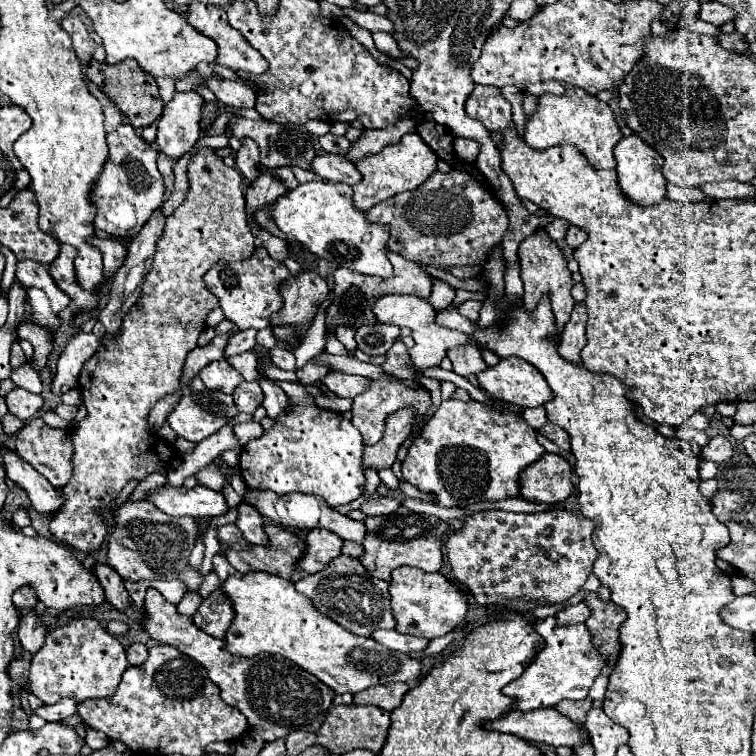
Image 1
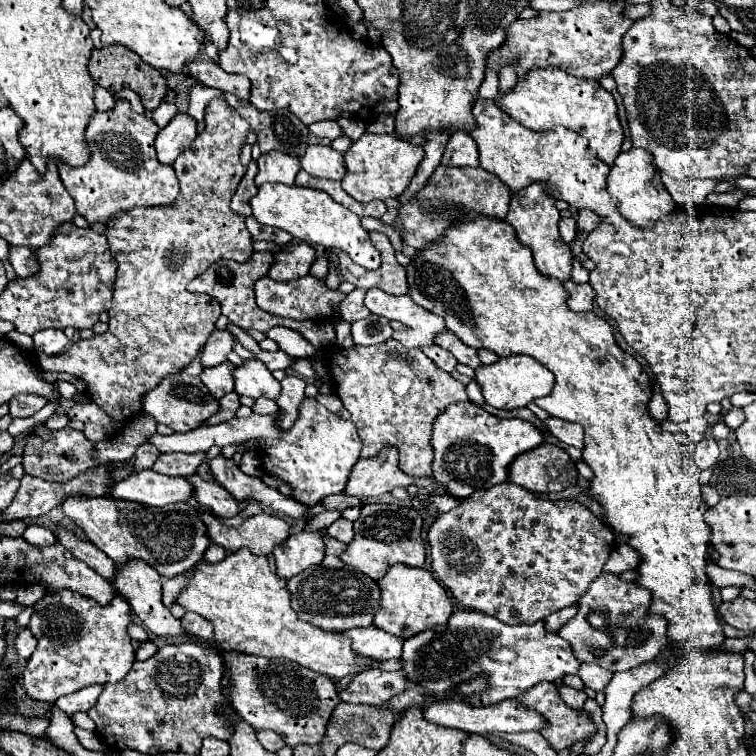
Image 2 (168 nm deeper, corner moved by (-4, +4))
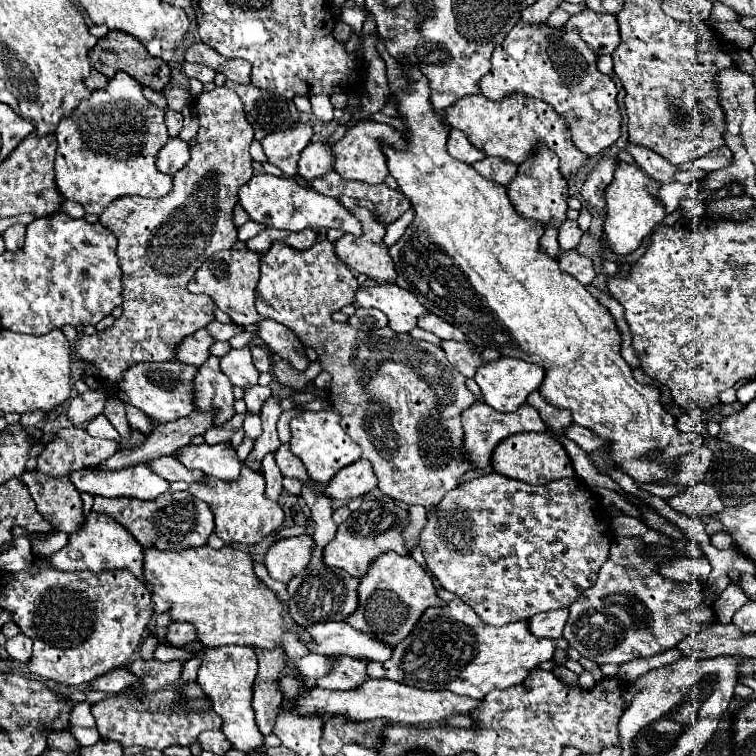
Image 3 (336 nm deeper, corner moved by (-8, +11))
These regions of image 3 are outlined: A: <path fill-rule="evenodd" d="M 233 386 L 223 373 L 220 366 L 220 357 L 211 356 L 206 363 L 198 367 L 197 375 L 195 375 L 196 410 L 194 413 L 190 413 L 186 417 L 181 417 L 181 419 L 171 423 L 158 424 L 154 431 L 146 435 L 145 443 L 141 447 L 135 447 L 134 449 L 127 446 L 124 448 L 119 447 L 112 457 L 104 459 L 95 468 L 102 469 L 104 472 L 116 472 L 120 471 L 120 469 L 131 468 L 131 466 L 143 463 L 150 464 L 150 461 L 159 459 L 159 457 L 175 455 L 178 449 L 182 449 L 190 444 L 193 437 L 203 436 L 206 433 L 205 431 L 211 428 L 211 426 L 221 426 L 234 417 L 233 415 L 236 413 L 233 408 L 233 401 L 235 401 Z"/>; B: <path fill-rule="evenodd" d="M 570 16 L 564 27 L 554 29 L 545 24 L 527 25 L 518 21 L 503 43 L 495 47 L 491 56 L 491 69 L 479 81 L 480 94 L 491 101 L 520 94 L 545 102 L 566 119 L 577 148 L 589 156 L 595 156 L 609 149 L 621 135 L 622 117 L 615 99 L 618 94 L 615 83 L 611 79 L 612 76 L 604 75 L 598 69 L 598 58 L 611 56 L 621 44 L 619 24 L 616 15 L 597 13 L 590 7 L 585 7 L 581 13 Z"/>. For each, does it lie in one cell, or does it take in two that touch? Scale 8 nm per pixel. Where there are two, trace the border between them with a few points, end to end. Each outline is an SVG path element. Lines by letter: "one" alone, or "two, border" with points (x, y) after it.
A: two, border (196, 410), (214, 410), (216, 415), (212, 420), (213, 425)
B: two, border (563, 28), (566, 30), (573, 29), (598, 57)

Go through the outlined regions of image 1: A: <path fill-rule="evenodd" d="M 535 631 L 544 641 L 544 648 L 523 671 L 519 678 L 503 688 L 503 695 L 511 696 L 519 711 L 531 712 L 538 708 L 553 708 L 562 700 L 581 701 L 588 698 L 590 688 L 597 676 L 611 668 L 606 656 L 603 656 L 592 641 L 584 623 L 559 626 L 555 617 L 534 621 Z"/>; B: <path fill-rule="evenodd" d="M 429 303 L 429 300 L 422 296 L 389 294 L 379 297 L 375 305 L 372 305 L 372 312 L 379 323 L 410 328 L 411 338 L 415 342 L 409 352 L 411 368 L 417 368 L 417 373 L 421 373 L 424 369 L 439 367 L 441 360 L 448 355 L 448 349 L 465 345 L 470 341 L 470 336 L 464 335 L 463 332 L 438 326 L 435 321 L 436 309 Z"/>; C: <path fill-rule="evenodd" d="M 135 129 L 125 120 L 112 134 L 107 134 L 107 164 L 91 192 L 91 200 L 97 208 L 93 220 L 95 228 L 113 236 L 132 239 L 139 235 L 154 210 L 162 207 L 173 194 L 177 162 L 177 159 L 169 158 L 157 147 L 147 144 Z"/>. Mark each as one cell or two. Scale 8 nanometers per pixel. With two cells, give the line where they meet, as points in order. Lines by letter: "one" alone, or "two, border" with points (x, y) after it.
A: one
B: one
C: two, border (158, 151), (155, 163), (163, 180), (161, 200), (163, 203)

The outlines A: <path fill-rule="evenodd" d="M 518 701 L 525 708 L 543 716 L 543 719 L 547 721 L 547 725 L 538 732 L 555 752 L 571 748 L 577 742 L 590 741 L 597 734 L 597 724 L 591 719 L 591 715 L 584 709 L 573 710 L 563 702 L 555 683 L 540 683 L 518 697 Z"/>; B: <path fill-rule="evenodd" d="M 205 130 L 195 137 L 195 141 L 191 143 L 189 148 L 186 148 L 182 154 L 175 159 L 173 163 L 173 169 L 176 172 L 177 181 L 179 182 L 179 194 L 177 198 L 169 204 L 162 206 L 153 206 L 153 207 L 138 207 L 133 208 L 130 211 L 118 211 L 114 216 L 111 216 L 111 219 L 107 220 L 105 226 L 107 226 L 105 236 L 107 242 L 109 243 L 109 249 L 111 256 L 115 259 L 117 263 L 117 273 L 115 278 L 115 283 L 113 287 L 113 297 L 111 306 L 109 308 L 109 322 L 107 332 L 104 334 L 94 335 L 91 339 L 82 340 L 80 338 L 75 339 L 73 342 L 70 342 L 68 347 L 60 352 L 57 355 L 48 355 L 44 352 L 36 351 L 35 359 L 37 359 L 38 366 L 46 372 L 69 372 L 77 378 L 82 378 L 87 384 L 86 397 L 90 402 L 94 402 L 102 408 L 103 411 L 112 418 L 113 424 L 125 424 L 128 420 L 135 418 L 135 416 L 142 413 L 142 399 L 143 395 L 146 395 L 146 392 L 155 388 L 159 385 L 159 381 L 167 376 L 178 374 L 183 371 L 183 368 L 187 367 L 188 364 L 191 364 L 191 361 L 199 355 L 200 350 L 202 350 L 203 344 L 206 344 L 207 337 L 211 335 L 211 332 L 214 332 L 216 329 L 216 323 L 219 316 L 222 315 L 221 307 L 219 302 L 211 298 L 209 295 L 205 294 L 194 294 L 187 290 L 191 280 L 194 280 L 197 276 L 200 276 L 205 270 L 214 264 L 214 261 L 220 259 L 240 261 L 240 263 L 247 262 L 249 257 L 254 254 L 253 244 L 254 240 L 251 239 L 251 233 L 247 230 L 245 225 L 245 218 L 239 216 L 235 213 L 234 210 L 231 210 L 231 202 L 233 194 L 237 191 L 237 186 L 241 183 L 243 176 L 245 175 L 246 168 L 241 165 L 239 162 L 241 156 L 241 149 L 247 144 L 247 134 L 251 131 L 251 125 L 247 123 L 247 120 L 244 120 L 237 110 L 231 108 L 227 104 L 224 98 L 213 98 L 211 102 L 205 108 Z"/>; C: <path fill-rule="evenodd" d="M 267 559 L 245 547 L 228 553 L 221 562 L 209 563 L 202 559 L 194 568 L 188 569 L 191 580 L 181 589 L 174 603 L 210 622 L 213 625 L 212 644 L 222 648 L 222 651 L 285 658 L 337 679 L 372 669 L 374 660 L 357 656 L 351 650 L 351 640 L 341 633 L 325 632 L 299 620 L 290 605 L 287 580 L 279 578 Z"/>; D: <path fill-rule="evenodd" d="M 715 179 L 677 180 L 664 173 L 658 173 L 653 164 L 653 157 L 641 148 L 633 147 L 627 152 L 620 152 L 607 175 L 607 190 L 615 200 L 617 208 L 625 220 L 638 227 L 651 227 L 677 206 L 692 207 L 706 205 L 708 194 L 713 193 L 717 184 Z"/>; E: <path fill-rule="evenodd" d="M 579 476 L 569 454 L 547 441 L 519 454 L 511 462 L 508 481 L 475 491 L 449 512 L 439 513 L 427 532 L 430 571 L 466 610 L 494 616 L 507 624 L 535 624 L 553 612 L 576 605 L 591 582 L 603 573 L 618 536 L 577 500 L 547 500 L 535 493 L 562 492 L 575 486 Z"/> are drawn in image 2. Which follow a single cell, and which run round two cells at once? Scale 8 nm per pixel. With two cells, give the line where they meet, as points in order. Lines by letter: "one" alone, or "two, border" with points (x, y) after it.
A: one
B: one
C: one
D: two, border (659, 174), (664, 188), (677, 205)
E: two, border (508, 481), (521, 487), (534, 493)

